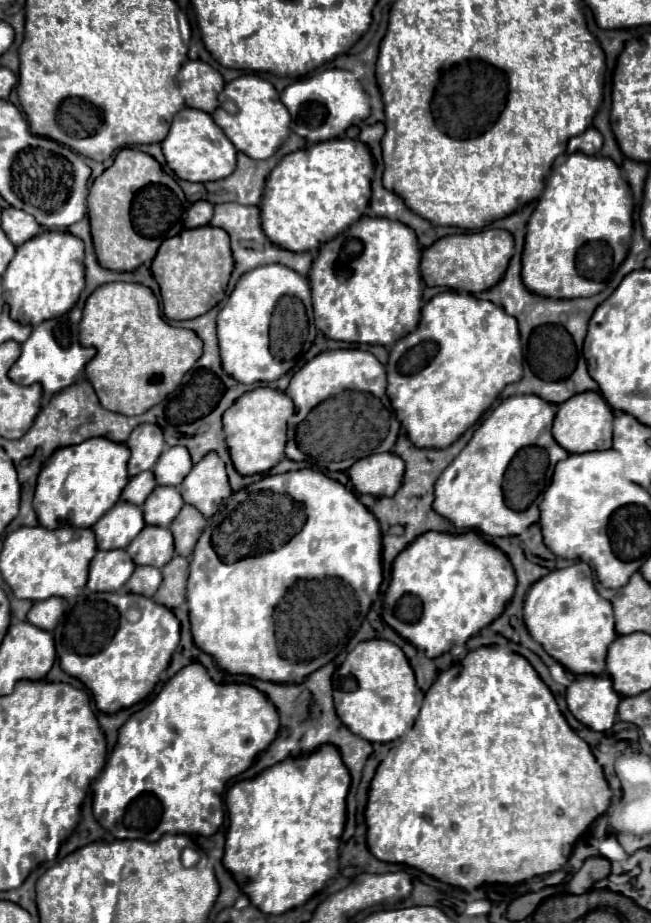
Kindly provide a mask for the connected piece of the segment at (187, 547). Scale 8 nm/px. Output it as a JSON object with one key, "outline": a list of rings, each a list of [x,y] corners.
{"outline":[[[183,505],[177,519],[173,519],[173,523],[169,525],[169,529],[173,531],[173,537],[175,537],[177,555],[191,557],[193,547],[195,547],[201,531],[205,529],[205,525],[207,525],[205,517],[193,505]]]}

